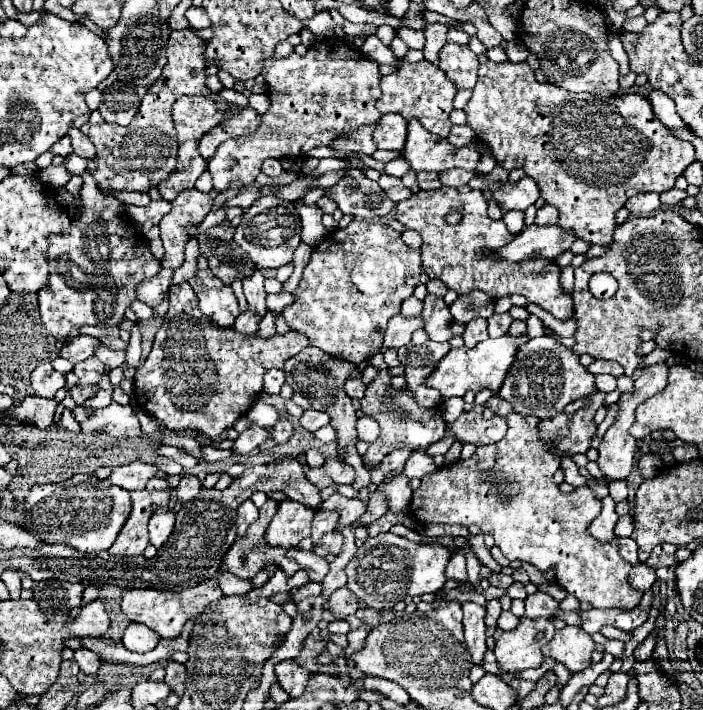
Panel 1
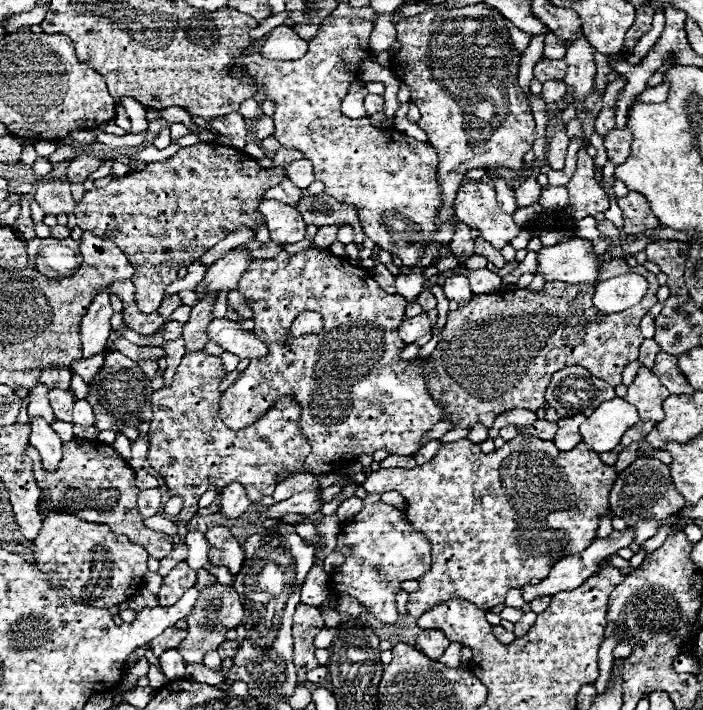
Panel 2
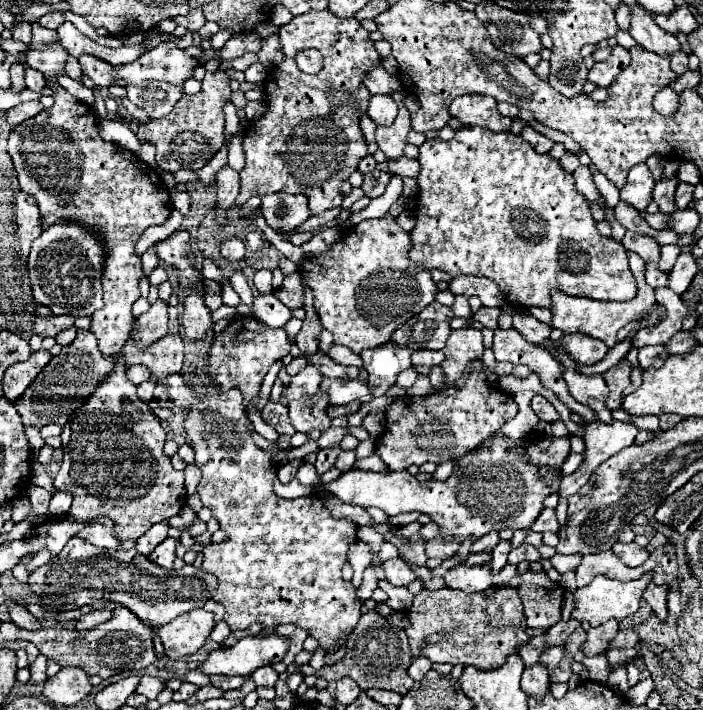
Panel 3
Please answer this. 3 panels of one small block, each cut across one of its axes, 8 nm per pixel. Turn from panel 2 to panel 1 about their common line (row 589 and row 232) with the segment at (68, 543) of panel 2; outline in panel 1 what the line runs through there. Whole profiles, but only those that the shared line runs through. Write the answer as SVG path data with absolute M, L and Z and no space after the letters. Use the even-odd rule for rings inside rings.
M85 171L82 175L82 214L72 220L68 234L52 234L48 238L48 264L50 264L50 280L44 290L38 294L38 306L40 316L46 326L46 330L56 338L64 340L70 330L80 328L84 324L90 326L118 326L118 322L124 318L124 310L136 300L136 284L152 278L156 272L160 272L160 260L152 256L148 250L148 244L144 236L136 230L134 222L128 218L124 204L106 192L100 192L96 188L92 175Z

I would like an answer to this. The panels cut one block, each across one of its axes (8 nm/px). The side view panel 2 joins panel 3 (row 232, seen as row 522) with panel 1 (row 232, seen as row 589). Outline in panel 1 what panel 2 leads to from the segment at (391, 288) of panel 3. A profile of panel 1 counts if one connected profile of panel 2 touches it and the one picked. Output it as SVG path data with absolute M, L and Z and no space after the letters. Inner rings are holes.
M352 220L346 228L334 230L320 246L312 250L310 262L304 268L298 288L292 292L294 302L282 310L284 320L296 332L308 336L310 344L326 354L344 354L348 362L360 364L372 350L378 350L386 332L386 324L400 312L400 304L412 296L420 284L422 254L404 244L400 232L382 222Z

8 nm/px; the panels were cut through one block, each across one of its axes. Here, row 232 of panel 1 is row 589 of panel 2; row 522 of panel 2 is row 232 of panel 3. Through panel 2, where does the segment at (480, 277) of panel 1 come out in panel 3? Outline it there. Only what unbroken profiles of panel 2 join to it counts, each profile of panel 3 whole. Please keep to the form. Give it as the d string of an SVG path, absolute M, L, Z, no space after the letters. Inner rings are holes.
M466 126L462 130L456 130L456 136L448 142L438 140L438 138L430 138L420 146L420 156L418 156L420 164L422 164L422 172L418 176L418 200L414 206L414 216L416 216L416 226L410 232L412 234L412 250L410 250L410 258L412 262L416 262L422 268L428 270L442 270L448 272L452 276L462 276L462 274L472 274L472 276L486 276L490 280L494 280L506 294L506 300L510 304L522 306L522 308L532 308L532 306L540 306L540 308L548 308L550 306L550 290L562 290L568 296L584 296L584 298L592 298L592 300L616 300L616 302L624 302L628 298L636 296L636 280L628 268L628 256L626 250L620 242L614 242L612 238L604 238L598 230L596 230L596 222L592 218L590 212L590 204L586 202L586 198L576 190L574 184L574 176L564 172L560 168L560 162L554 160L550 154L538 154L534 152L534 148L522 138L522 136L514 136L512 132L492 132L492 130L484 130L484 128L476 128L476 126Z

